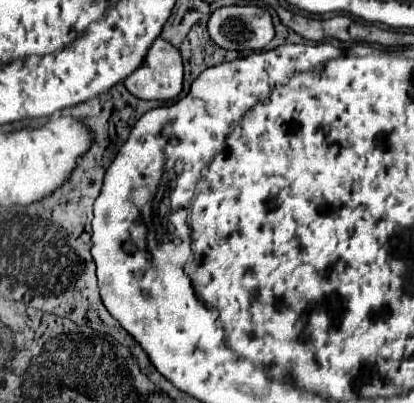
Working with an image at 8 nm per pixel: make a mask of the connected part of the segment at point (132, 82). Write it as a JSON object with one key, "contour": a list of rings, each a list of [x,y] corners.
{"contour":[[[156,38],[144,64],[124,80],[130,94],[142,100],[174,100],[182,90],[182,58],[170,42]]]}

